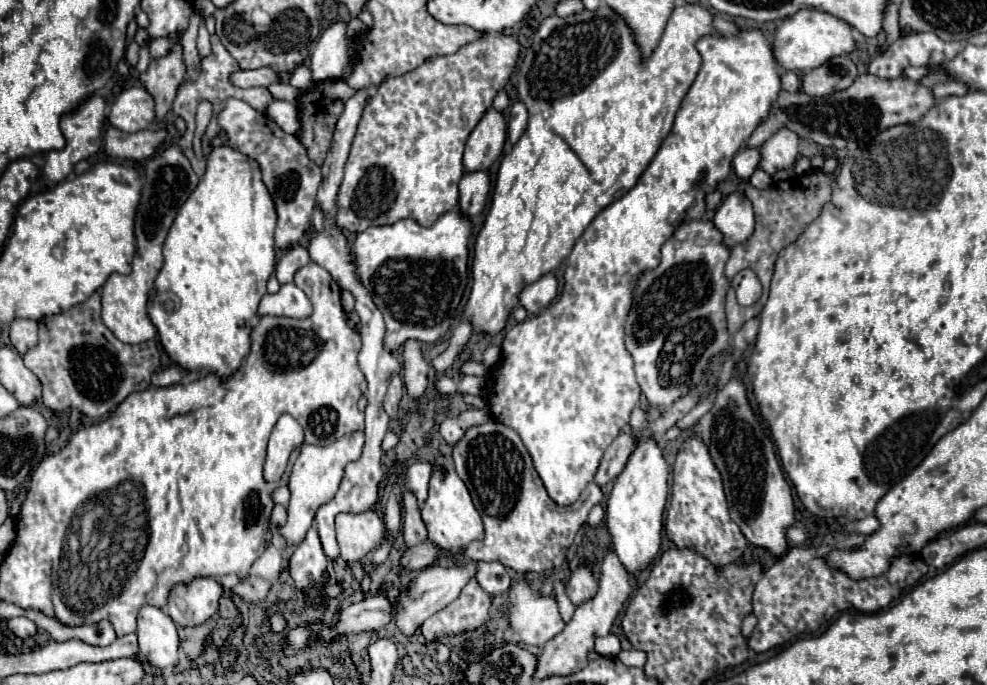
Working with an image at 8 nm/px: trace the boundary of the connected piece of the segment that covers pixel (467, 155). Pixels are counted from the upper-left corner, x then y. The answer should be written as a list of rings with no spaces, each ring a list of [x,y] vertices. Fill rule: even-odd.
[[[489,108],[475,130],[469,134],[463,152],[465,172],[489,170],[491,164],[501,156],[505,144],[505,118],[501,112]]]

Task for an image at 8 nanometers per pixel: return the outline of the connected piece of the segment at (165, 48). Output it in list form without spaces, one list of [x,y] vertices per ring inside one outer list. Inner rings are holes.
[[[155,38],[155,40],[151,40],[151,44],[149,44],[149,56],[151,56],[151,58],[161,58],[161,56],[165,56],[165,54],[169,52],[171,46],[173,46],[173,44],[171,44],[169,38]]]

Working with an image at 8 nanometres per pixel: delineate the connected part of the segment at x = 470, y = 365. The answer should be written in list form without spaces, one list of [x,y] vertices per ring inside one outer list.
[[[463,362],[461,372],[463,374],[473,374],[473,376],[487,376],[489,374],[489,370],[479,362]]]

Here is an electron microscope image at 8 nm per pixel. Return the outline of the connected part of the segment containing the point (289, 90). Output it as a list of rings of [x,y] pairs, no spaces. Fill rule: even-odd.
[[[271,84],[269,92],[273,94],[275,100],[285,100],[285,102],[291,102],[295,106],[297,106],[297,102],[301,98],[301,92],[297,88],[293,88],[291,84]]]

